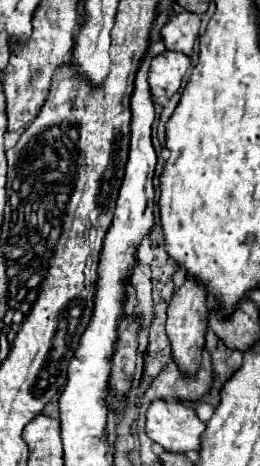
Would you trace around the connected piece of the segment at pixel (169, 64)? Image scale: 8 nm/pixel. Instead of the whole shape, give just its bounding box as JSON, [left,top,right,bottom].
[149,51,191,101]

